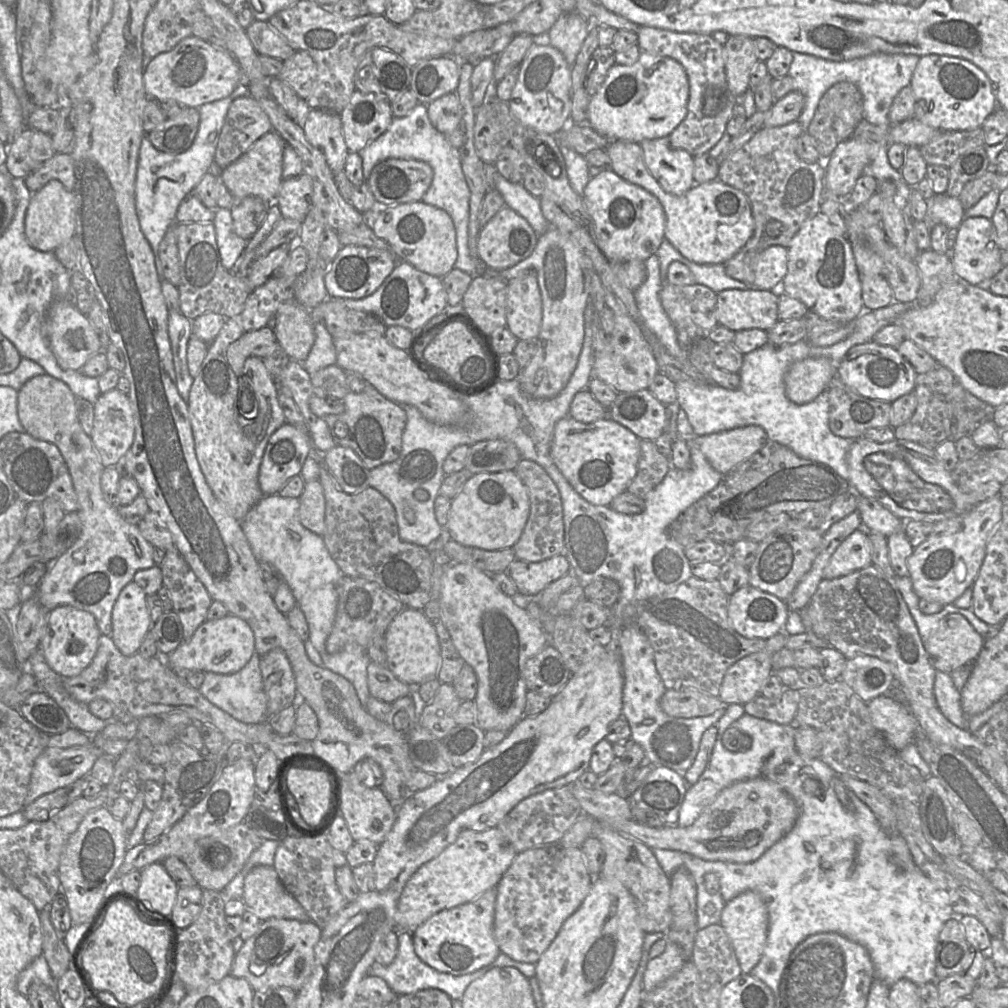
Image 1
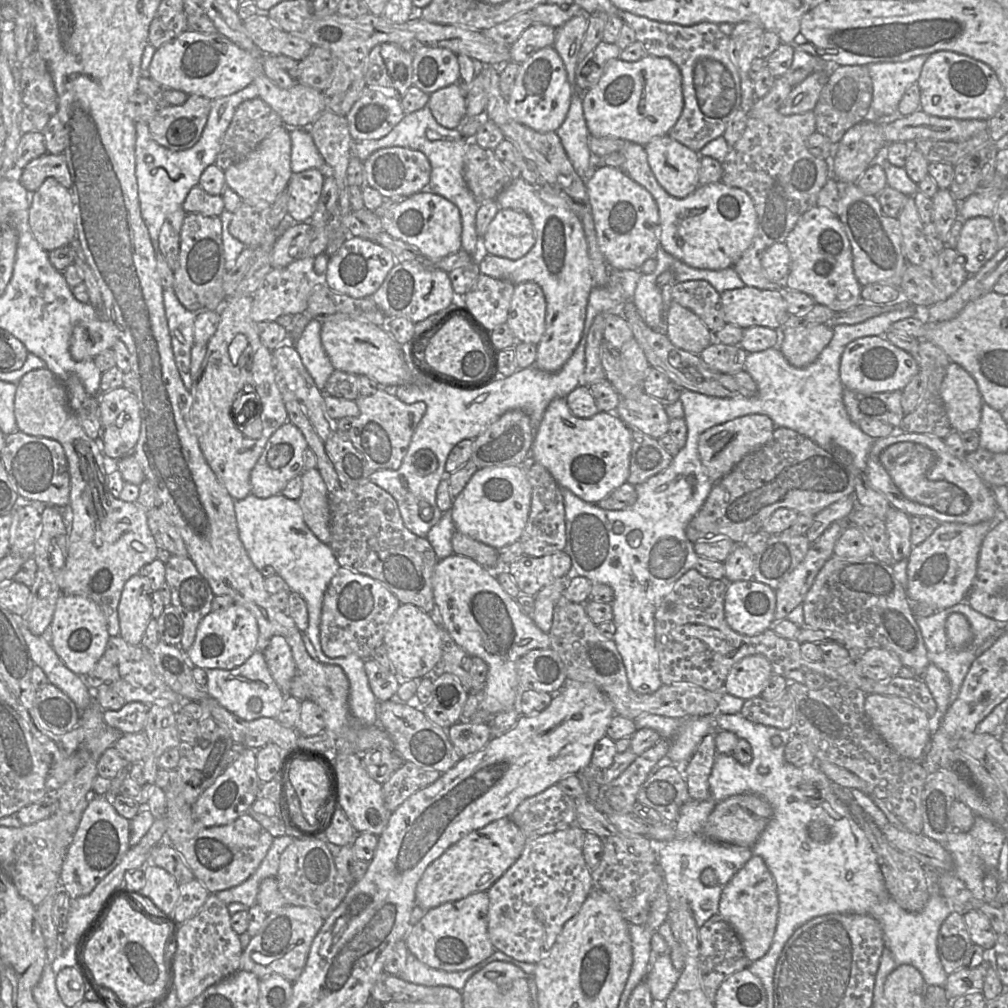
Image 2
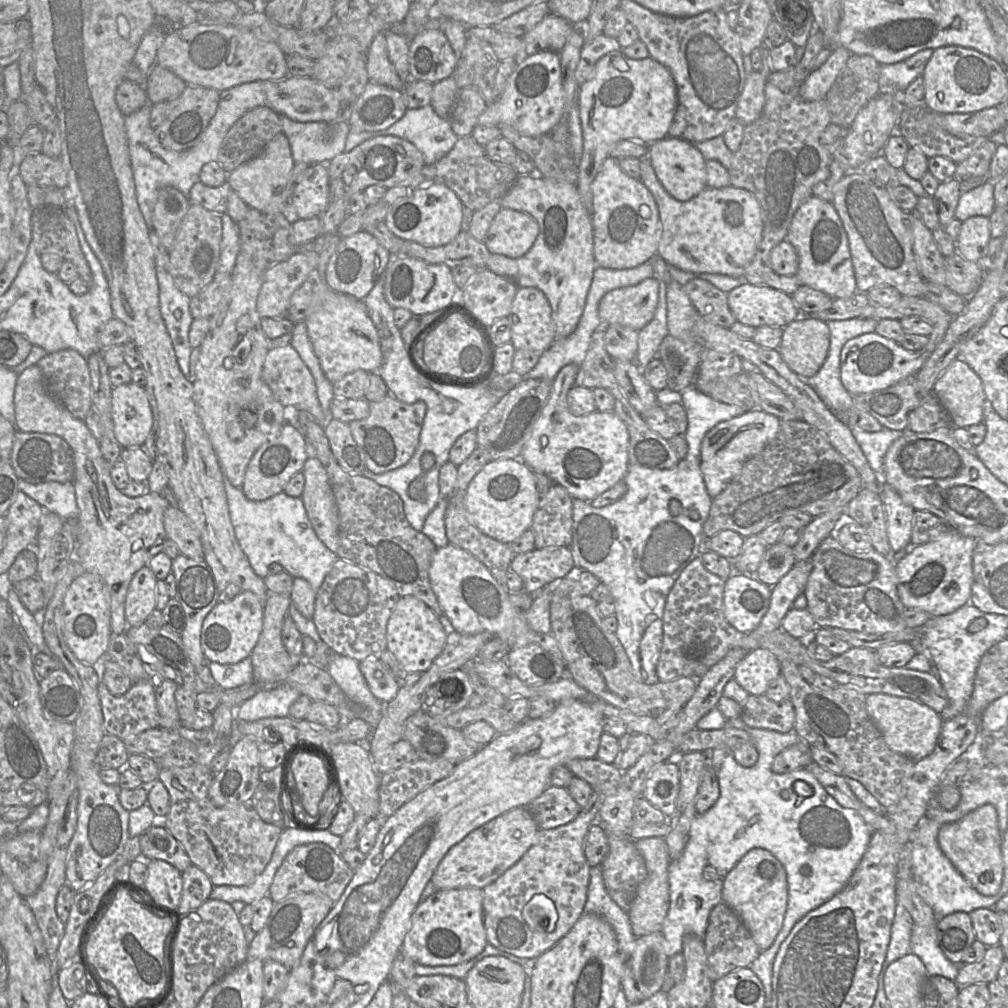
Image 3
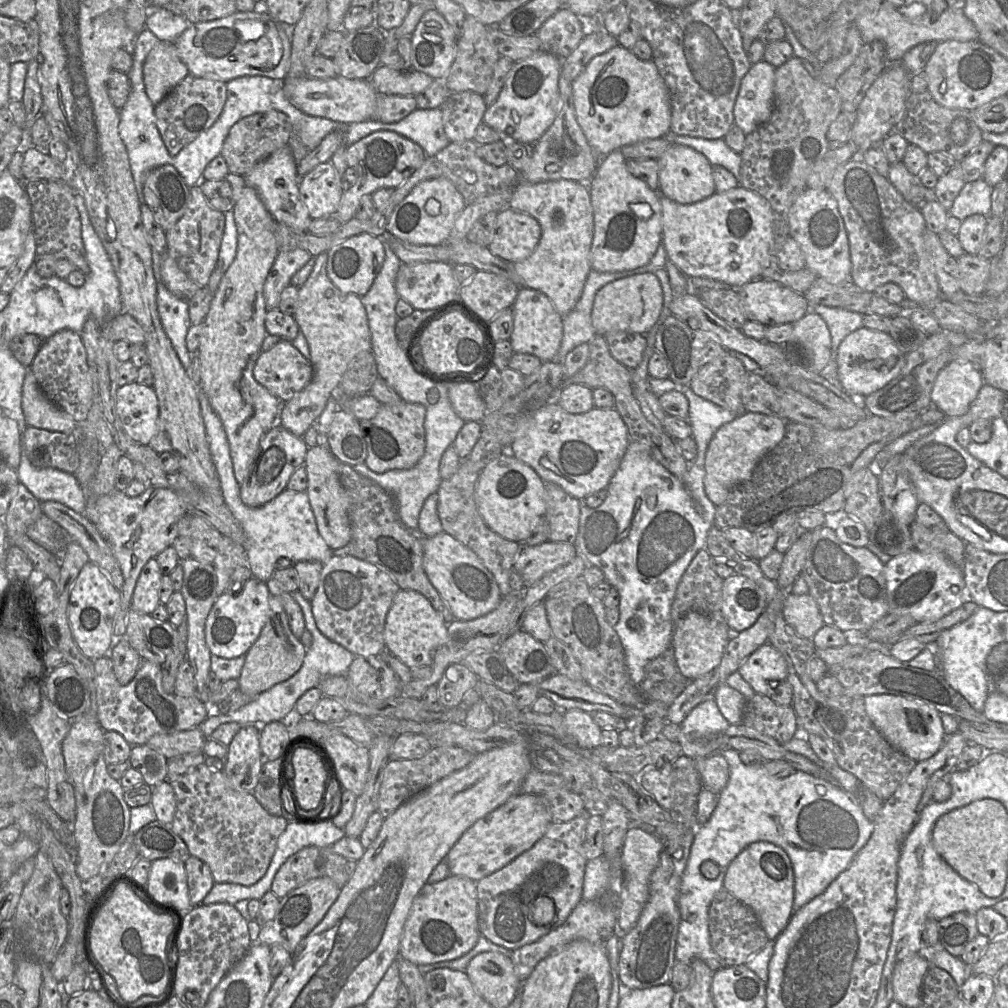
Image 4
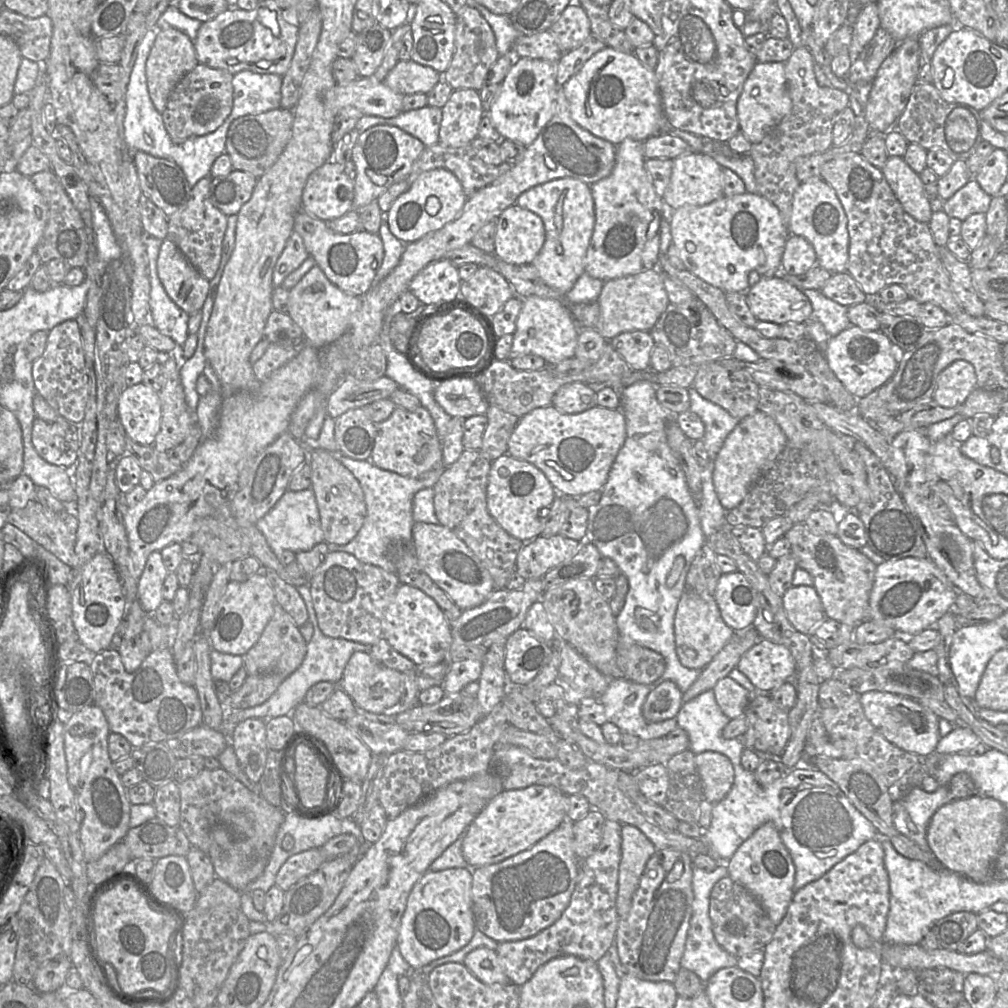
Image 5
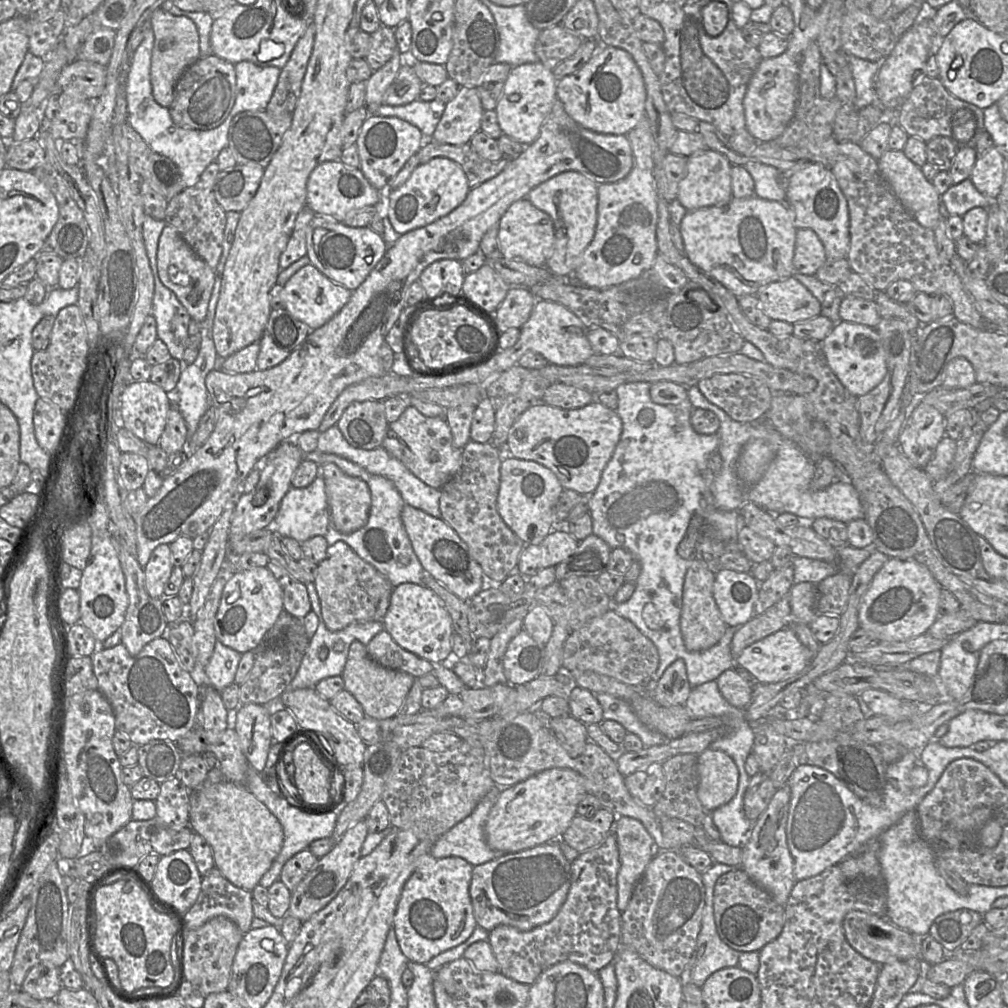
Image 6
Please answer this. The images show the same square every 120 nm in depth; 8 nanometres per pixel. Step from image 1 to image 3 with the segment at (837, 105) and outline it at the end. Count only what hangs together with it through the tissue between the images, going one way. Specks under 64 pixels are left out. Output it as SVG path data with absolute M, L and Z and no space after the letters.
M851 53L825 97L831 123L849 128L858 112L880 93L880 68L881 64L874 57Z

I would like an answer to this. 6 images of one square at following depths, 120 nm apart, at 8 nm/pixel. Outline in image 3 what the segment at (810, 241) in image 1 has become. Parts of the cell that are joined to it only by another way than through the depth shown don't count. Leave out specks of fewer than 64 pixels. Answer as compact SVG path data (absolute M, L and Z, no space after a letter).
M814 195L795 212L786 239L798 254L798 277L809 286L833 299L847 298L857 291L847 233L832 202Z

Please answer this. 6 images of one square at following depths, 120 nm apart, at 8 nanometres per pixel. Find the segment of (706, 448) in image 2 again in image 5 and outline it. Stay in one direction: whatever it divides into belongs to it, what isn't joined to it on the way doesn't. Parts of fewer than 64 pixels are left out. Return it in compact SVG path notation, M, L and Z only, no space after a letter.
M761 411L739 421L714 461L713 484L726 511L736 508L743 501L759 477L773 465L787 442L785 433L775 420Z

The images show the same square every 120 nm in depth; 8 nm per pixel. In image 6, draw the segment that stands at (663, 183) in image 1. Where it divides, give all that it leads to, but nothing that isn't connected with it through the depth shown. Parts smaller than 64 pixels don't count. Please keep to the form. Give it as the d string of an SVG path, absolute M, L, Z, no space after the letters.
M710 149L687 157L676 199L687 211L728 203L732 199L731 167L723 154Z

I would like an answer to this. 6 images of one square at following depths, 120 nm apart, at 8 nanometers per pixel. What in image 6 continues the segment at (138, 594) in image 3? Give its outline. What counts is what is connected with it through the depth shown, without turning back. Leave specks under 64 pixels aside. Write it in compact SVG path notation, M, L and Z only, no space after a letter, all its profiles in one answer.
M169 544L158 545L152 551L147 564L143 567L145 588L151 597L160 598L164 595L164 587L173 567Z

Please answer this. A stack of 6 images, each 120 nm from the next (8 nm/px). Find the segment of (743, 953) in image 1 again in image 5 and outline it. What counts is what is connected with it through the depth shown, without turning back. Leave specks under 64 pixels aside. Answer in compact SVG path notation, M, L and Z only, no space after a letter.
M772 822L760 826L727 861L728 876L744 886L761 904L770 920L778 926L795 893L795 865Z

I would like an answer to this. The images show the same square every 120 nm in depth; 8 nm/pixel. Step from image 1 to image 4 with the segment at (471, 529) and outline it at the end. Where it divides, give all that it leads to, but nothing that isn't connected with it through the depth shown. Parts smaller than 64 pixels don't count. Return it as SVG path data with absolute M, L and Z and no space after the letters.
M504 452L480 472L475 486L475 501L481 517L491 530L523 544L540 517L545 515L545 482L530 466Z

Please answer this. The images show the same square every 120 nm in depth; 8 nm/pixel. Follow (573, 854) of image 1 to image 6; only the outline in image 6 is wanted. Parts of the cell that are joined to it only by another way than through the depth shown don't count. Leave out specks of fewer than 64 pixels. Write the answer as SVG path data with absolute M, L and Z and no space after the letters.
M558 840L474 866L470 898L477 925L488 932L500 925L532 930L557 915L570 885L571 862L565 858Z

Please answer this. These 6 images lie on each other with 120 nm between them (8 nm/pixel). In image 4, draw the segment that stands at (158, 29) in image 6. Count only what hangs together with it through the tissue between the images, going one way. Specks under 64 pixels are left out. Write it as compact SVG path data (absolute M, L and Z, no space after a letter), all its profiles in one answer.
M159 41L143 65L145 90L152 104L156 107L188 74L175 43Z

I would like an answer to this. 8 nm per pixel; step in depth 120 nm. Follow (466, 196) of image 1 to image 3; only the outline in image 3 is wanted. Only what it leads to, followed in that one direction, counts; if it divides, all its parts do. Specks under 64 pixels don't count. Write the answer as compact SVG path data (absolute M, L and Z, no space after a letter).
M427 105L422 108L408 109L399 121L385 130L363 132L351 129L347 136L345 152L350 152L366 140L379 136L396 136L412 143L423 154L426 166L432 165L445 157L459 139L453 132L449 119L441 118L431 105Z

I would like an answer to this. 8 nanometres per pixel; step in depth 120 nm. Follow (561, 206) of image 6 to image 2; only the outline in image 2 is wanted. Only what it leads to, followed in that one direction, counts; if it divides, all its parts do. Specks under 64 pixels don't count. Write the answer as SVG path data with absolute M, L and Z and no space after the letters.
M521 177L512 179L494 200L500 209L519 210L531 219L536 231L535 244L524 257L518 260L481 253L478 261L473 262L478 264L481 274L489 277L505 280L514 285L532 281L541 287L546 300L545 332L536 347L535 366L545 372L557 372L572 356L581 340L586 306L590 291L594 287L593 268L581 219L566 207L555 207L544 202L540 198L537 186L529 184Z

